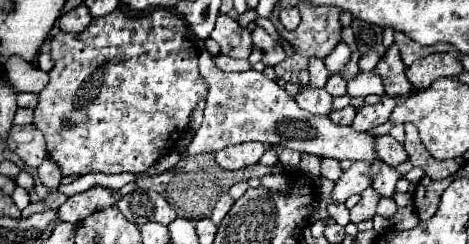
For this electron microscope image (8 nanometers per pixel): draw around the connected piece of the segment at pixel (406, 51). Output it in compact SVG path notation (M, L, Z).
M399 31L395 33L395 41L397 41L397 45L399 45L401 59L403 59L403 63L405 63L407 67L409 67L413 61L423 59L423 57L435 53L435 51L449 51L449 49L451 49L449 43L435 43L435 45L431 45L431 47L423 47L423 45L419 45L417 41L413 41L409 35L399 33Z

